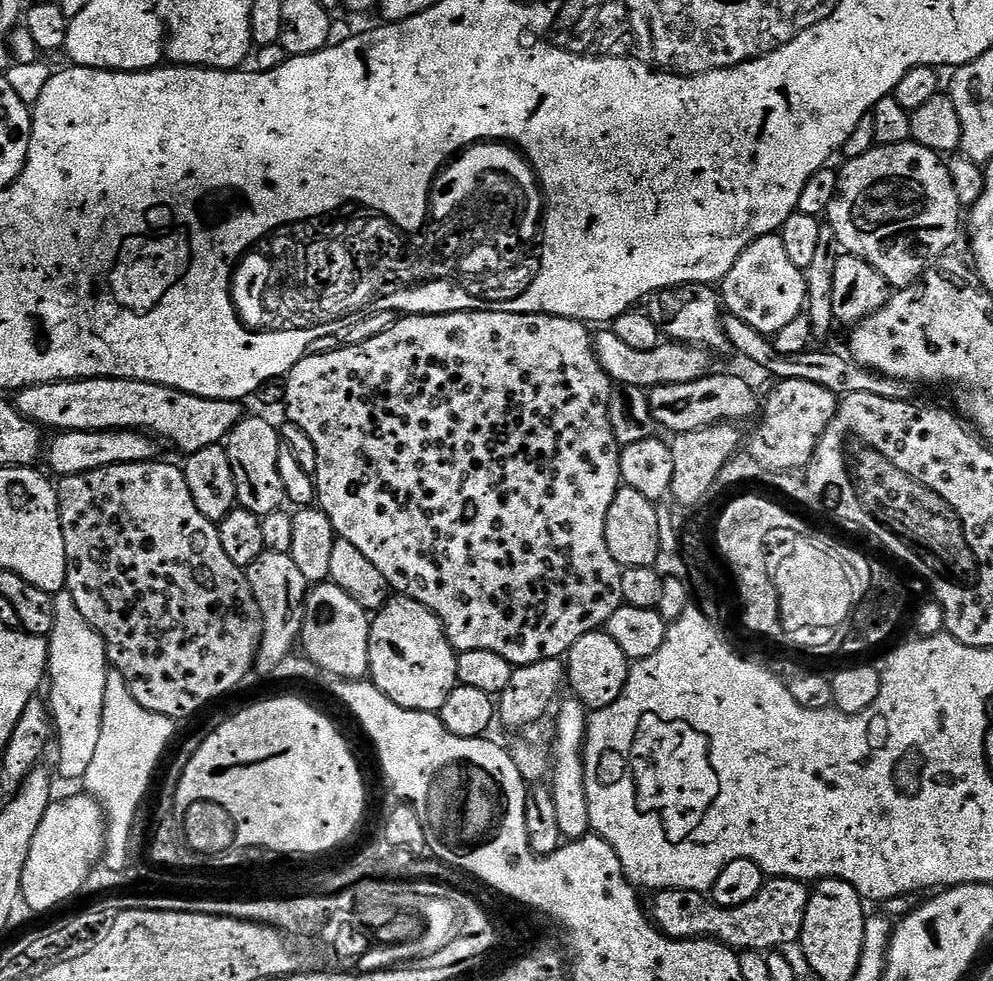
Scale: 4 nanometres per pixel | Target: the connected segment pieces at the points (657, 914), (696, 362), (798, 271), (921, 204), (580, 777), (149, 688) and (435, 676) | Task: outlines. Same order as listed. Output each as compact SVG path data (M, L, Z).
M768 878L750 902L723 908L703 892L665 888L653 895L656 897L652 900L652 908L650 904L650 919L664 935L674 940L716 940L740 954L768 954L773 950L784 950L787 944L795 945L799 941L809 891L809 885L803 880Z
M611 330L597 331L594 343L600 364L616 384L629 384L651 390L659 384L681 384L701 380L710 372L710 368L708 368L709 353L703 348L696 347L695 344L662 342L654 350L633 350L631 346L626 346L626 342L621 342Z
M779 234L758 238L745 250L722 281L722 304L731 315L742 318L754 330L769 338L794 322L806 308L808 283L804 269L790 262Z
M915 142L894 146L881 144L843 166L845 168L841 167L838 172L838 190L828 207L826 224L834 230L847 255L870 262L889 286L899 290L910 286L933 262L953 251L956 239L962 236L962 209L956 183L950 178L950 170L941 153L926 150L926 146Z
M561 699L554 712L556 737L552 740L552 780L550 779L550 787L556 803L558 830L565 841L580 840L592 832L590 802L586 798L586 770L584 769L584 741L588 739L590 712L578 699L569 699Z
M149 462L147 464L115 464L114 466L106 466L98 470L90 470L86 474L74 474L73 476L61 476L58 480L56 493L60 499L60 525L62 526L62 538L66 538L66 566L68 567L68 582L66 590L74 598L74 602L78 602L78 610L82 610L82 618L86 618L86 622L90 622L90 626L104 640L104 645L108 648L108 663L118 674L122 674L122 678L126 678L126 686L130 690L130 694L134 694L134 698L138 702L138 706L146 706L146 710L150 710L154 714L162 714L170 717L171 720L183 722L187 716L192 716L195 712L200 712L207 706L211 700L216 700L219 696L224 696L227 692L232 692L251 672L254 672L256 663L256 655L260 652L260 643L262 642L262 634L264 633L264 612L258 606L258 602L254 598L254 590L248 581L248 573L245 569L234 566L234 562L230 562L230 558L226 554L226 550L222 550L222 538L220 537L220 529L213 521L206 518L206 514L202 514L202 510L198 510L198 506L194 506L194 498L190 498L190 486L186 486L186 478L184 477L183 467L172 464L156 464L157 462Z
M393 595L388 603L371 617L370 666L368 676L386 698L415 712L439 713L452 693L456 679L458 655L440 620L426 606L408 596Z

